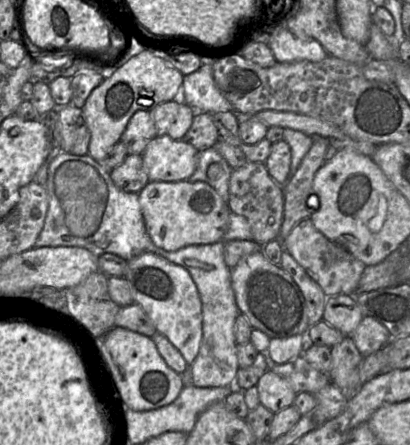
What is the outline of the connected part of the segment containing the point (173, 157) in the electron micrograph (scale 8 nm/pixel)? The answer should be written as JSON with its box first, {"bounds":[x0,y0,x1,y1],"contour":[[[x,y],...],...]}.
{"bounds":[141,135,198,182],"contour":[[[163,135],[154,137],[141,156],[150,182],[177,182],[195,172],[198,154],[187,142]]]}

